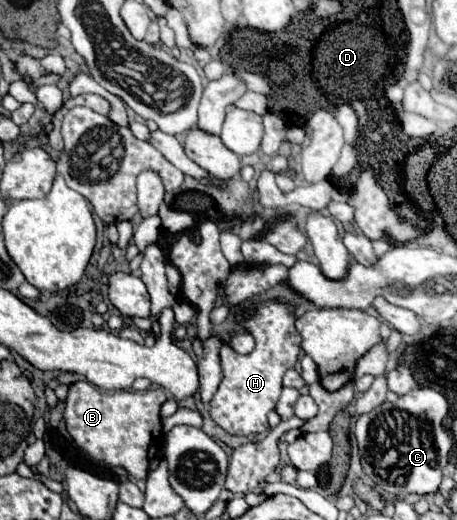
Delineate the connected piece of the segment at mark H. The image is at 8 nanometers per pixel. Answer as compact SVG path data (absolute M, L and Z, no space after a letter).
M259 303L253 317L239 319L245 329L255 337L255 351L249 355L239 355L231 347L221 349L221 367L223 381L217 387L217 393L211 399L211 417L227 433L233 435L257 435L269 429L267 415L275 409L281 395L281 379L287 369L291 369L299 357L301 345L297 343L295 315L293 307L285 303Z

